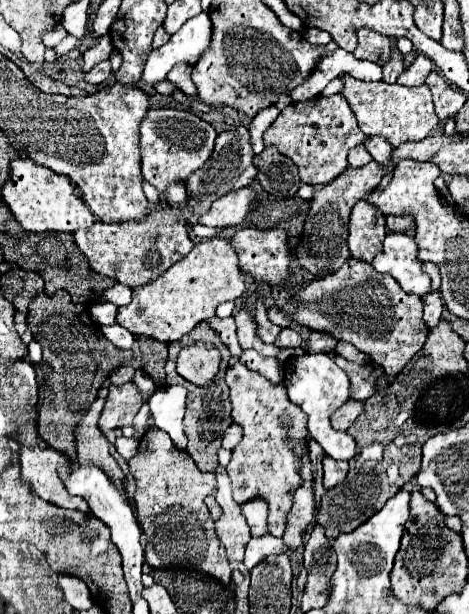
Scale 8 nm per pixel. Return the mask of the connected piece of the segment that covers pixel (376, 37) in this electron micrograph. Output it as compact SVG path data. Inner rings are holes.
M359 29L357 37L359 37L359 45L355 49L357 59L369 59L379 65L383 65L389 59L389 39L385 35L371 29Z

